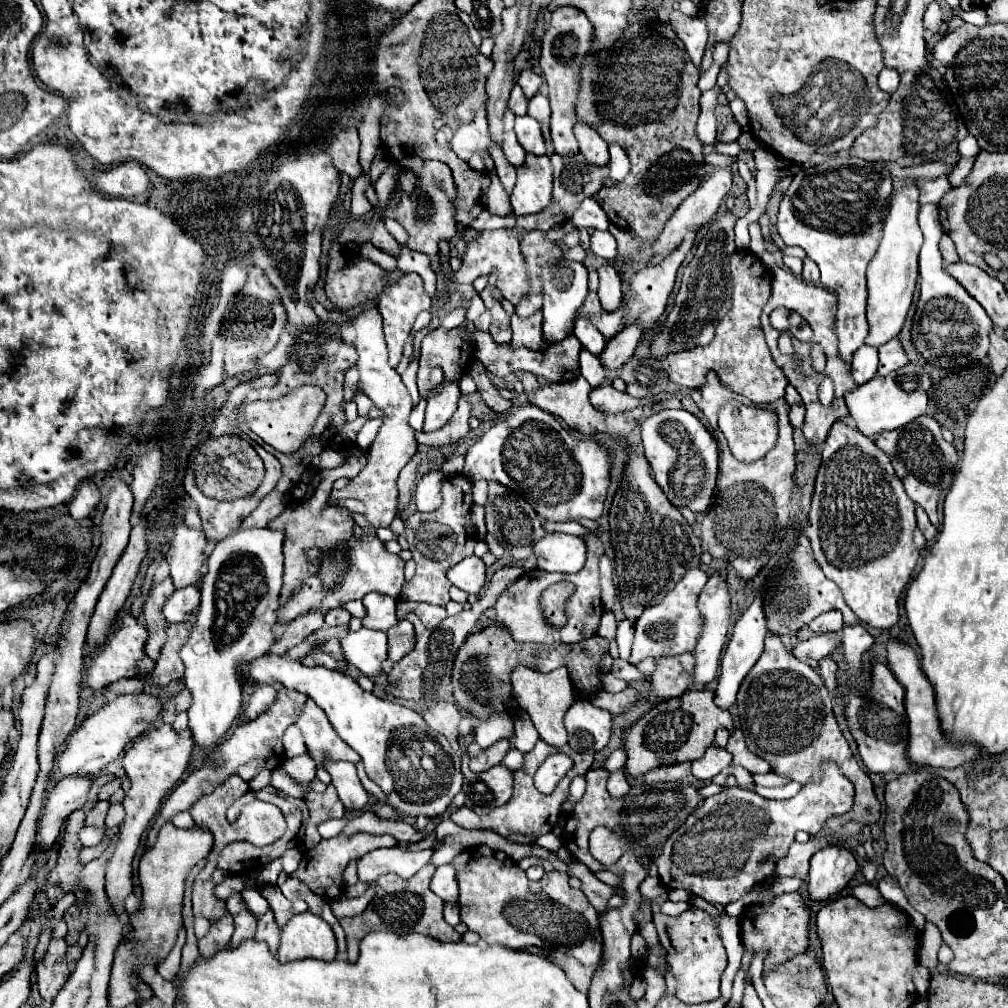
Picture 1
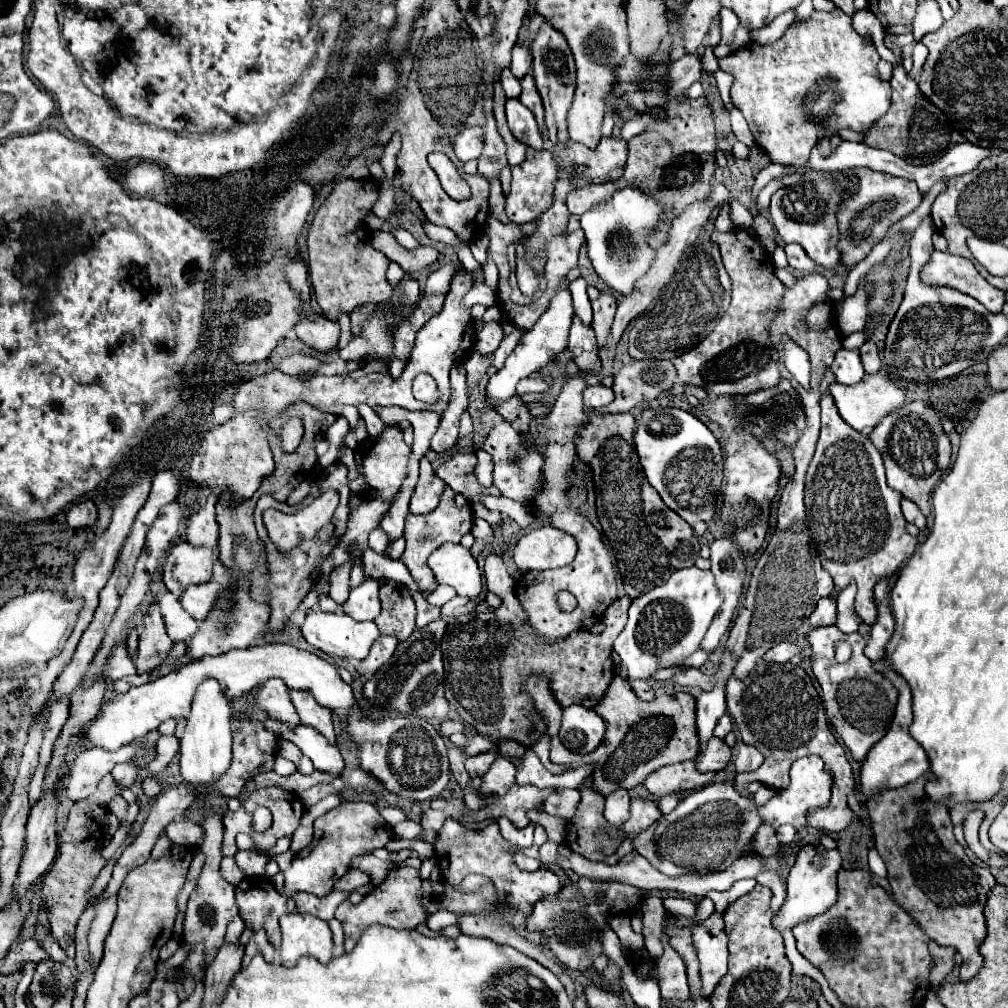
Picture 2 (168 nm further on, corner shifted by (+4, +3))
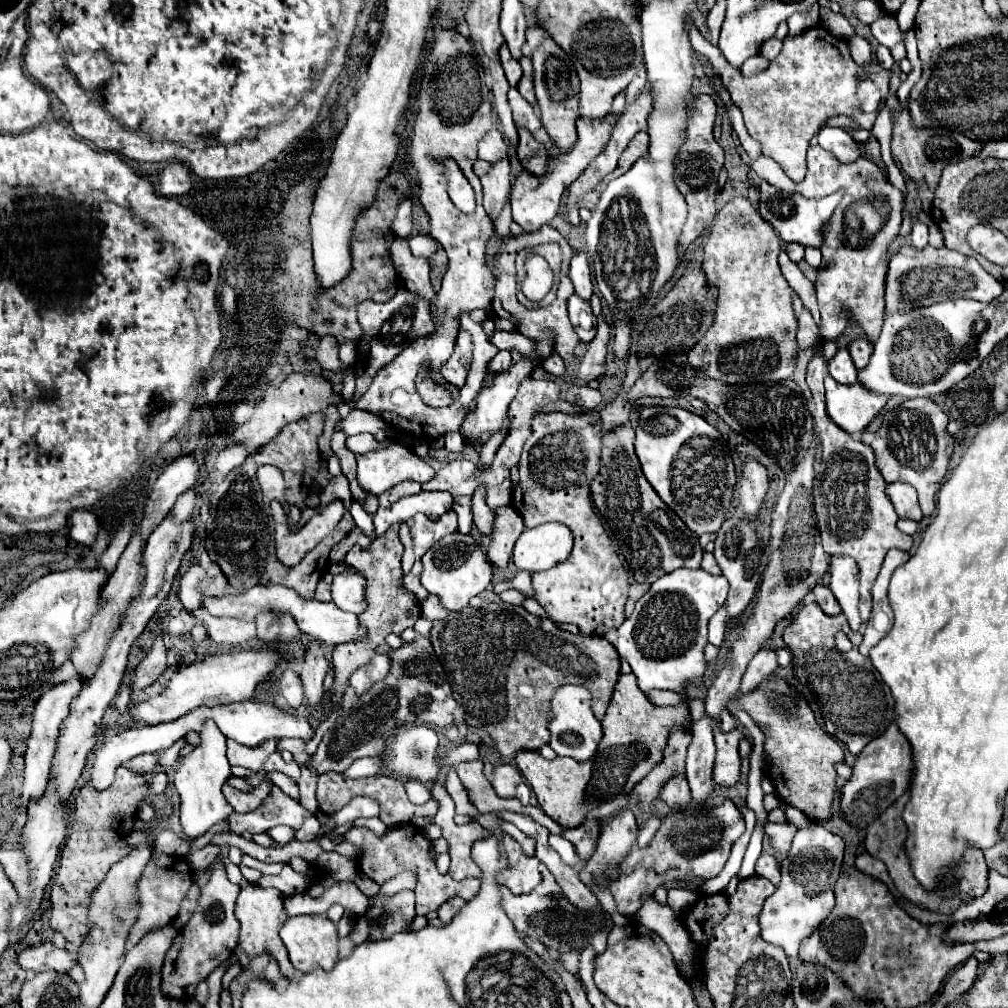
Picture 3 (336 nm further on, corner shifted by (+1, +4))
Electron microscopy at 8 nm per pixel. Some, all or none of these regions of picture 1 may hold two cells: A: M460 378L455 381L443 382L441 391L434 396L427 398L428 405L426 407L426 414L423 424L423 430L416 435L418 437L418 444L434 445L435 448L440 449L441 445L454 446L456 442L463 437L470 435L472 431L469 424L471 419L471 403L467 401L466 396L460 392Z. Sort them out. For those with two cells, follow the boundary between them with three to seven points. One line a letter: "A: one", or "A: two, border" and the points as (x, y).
A: two, border (462, 395), (458, 399), (455, 410), (442, 426), (432, 431), (423, 430)

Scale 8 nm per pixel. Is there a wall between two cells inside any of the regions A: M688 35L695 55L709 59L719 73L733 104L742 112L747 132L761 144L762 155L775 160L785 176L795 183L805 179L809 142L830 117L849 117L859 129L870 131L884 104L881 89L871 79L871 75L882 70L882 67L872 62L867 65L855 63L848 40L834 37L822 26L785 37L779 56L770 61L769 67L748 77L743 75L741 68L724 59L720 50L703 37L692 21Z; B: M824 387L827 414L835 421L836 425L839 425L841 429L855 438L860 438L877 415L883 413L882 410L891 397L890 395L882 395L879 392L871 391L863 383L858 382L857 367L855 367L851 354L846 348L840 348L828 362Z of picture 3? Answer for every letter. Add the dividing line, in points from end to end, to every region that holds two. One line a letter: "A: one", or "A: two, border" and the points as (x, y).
A: one
B: two, border (827, 372), (837, 382), (843, 384), (857, 382)

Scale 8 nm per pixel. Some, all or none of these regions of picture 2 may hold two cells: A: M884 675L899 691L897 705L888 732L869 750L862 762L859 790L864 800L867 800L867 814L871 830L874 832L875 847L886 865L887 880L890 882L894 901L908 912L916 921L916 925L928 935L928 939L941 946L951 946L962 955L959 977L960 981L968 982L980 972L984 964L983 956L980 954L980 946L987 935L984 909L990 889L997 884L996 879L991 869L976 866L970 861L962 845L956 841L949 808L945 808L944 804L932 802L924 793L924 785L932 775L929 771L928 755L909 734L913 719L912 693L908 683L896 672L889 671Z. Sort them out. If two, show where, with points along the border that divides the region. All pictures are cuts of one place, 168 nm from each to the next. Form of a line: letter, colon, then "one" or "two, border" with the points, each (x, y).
A: two, border (928, 771), (910, 783), (892, 789), (885, 788), (867, 801)

